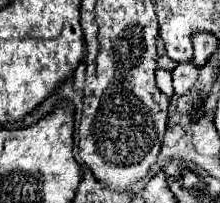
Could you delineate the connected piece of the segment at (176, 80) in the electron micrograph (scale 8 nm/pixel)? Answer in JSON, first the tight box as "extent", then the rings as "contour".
{"extent":[173,65,197,95],"contour":[[[181,65],[179,69],[173,71],[173,89],[175,89],[175,95],[183,95],[187,93],[195,81],[197,81],[197,75],[195,69],[191,69],[191,65]]]}

